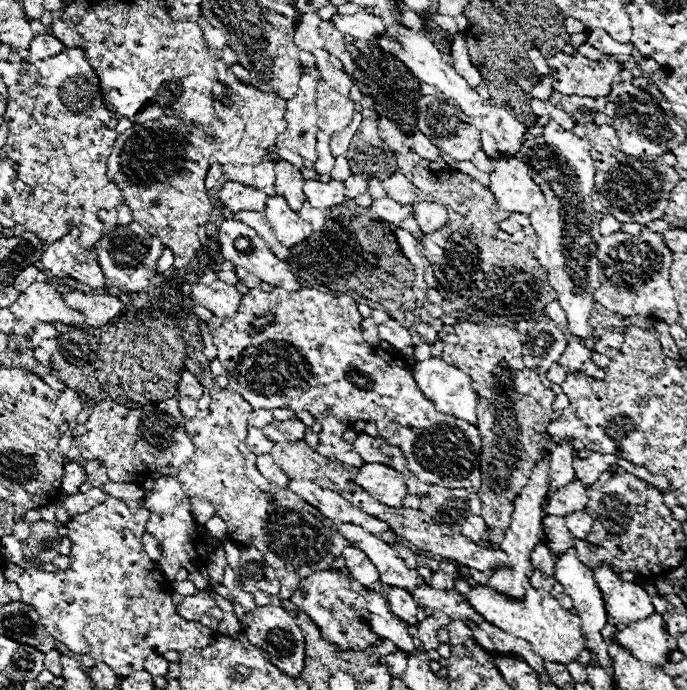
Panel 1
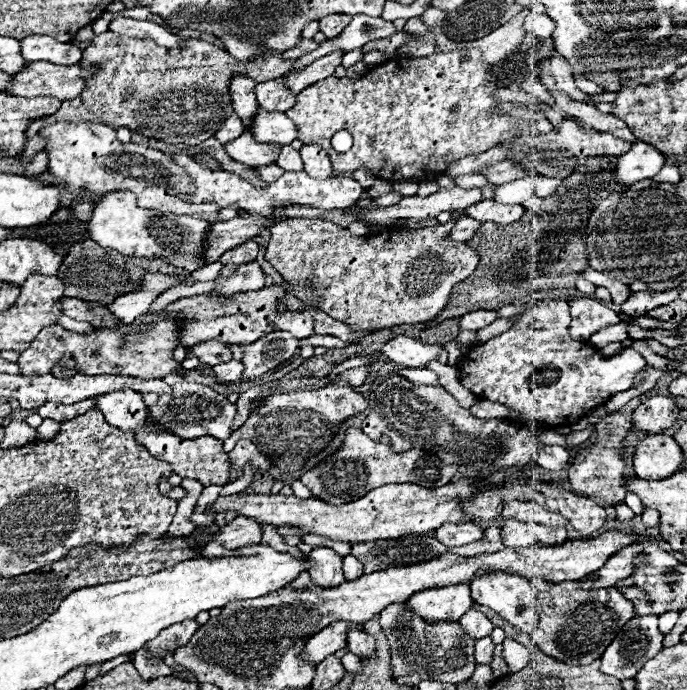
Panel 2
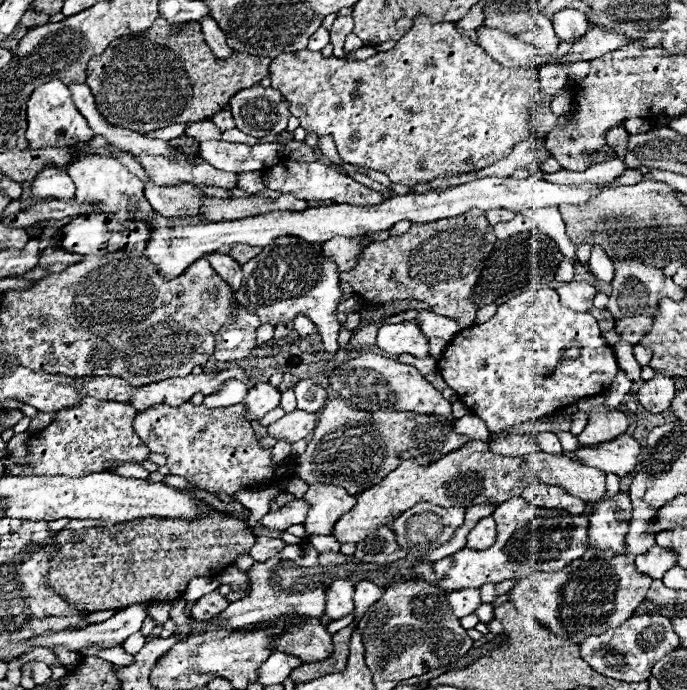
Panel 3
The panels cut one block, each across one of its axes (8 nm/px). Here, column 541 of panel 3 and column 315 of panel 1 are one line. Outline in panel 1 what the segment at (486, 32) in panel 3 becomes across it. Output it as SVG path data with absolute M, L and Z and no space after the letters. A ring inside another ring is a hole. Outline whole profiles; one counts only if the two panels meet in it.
M316 50L314 56L316 56L316 68L320 70L322 78L324 78L334 90L338 90L338 92L342 92L342 94L350 94L350 82L352 82L350 76L348 76L344 70L338 70L338 68L334 68L334 66L330 64L328 52L326 52L326 50Z

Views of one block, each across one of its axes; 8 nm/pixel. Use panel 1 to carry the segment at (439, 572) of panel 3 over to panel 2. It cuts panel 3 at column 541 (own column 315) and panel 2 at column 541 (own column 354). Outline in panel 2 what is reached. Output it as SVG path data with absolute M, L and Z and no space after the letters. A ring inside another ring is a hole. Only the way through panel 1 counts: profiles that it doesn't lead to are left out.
M506 520L502 526L502 540L504 540L504 546L510 546L510 548L530 548L534 544L556 546L556 544L566 542L566 528L550 528L550 526L540 526L540 524L520 524L516 520L510 520L510 522Z

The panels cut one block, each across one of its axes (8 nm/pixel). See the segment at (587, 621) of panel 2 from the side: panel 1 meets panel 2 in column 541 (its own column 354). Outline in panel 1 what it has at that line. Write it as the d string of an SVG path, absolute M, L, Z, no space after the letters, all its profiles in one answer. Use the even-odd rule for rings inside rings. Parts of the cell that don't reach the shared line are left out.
M332 570L312 572L310 576L300 580L300 586L296 588L290 600L318 624L324 638L328 638L330 642L336 642L346 650L364 650L376 640L376 636L368 632L368 626L362 626L358 622L358 618L366 614L364 608L356 606L356 602L360 602L360 596L352 592L350 580L338 572L332 572Z

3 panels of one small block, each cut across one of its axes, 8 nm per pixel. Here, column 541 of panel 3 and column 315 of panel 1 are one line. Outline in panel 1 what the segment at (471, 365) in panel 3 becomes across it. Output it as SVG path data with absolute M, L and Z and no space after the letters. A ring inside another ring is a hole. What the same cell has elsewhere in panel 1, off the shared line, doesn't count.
M300 286L296 292L286 292L282 288L274 288L272 292L250 290L244 294L236 316L226 320L220 328L214 328L210 334L218 348L218 360L226 368L226 376L236 384L236 392L240 392L244 400L254 408L300 408L310 412L322 424L320 444L316 448L322 456L360 468L364 462L354 454L352 444L342 438L342 432L356 420L376 422L378 434L402 448L408 468L422 482L464 488L468 494L476 494L480 490L478 456L482 446L478 428L450 414L438 414L434 404L418 390L410 366L402 358L392 358L388 350L364 340L360 320L362 316L358 314L356 302L348 294L332 290L320 292L310 286Z

